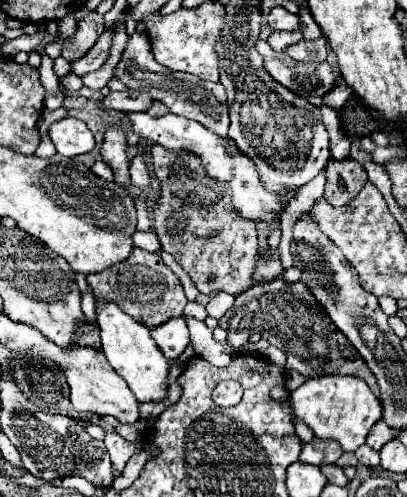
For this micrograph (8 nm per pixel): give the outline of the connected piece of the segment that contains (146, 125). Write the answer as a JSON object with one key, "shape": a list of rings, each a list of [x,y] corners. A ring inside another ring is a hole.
{"shape":[[[126,113],[126,117],[130,119],[132,131],[138,137],[148,139],[150,143],[154,143],[154,141],[162,143],[170,151],[180,151],[180,149],[190,151],[190,153],[194,153],[196,157],[202,159],[210,177],[216,177],[218,181],[224,181],[224,183],[232,183],[234,199],[236,199],[236,201],[232,201],[232,205],[242,217],[248,217],[254,223],[262,219],[262,221],[268,223],[270,231],[274,231],[278,227],[278,221],[274,221],[274,217],[280,215],[282,209],[284,209],[278,193],[270,193],[270,191],[264,189],[264,185],[258,179],[258,171],[254,167],[254,161],[250,157],[246,157],[242,151],[238,151],[234,141],[228,139],[224,143],[218,135],[214,135],[212,131],[202,127],[198,121],[190,121],[190,119],[178,117],[174,113],[168,113],[168,115],[158,117],[158,119],[150,117],[148,113]]]}

